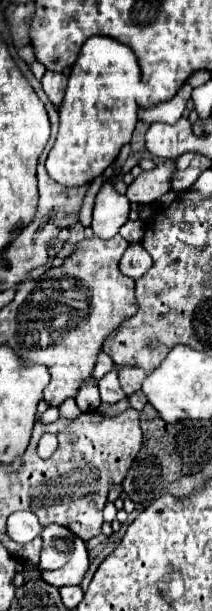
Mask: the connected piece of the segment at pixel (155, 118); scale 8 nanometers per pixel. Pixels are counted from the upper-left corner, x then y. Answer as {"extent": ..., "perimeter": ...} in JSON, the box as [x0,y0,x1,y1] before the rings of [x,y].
{"extent":[139,84,191,124],"perimeter":[[[185,84],[173,100],[169,100],[167,104],[159,104],[159,108],[147,108],[147,110],[139,110],[139,120],[143,122],[165,122],[165,124],[175,124],[181,116],[183,110],[191,98],[191,86]]]}

